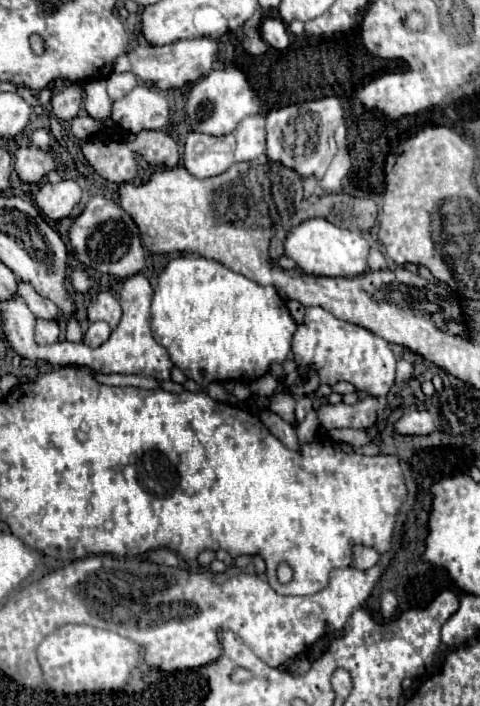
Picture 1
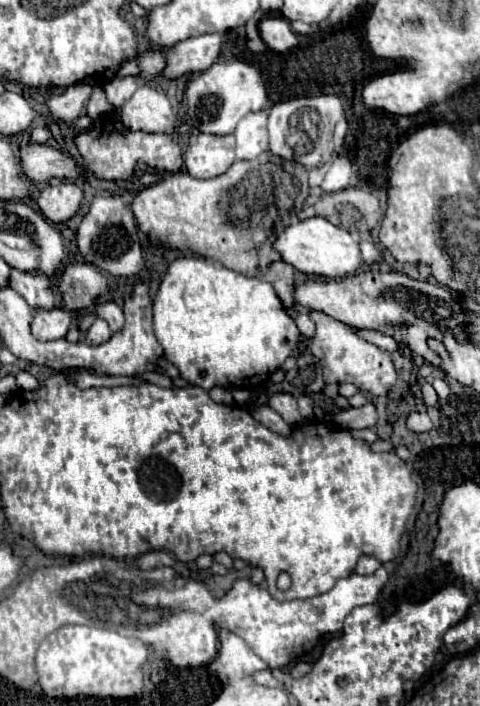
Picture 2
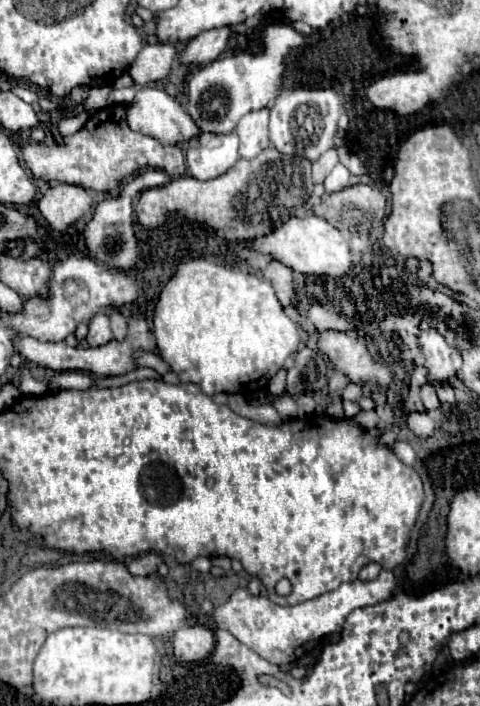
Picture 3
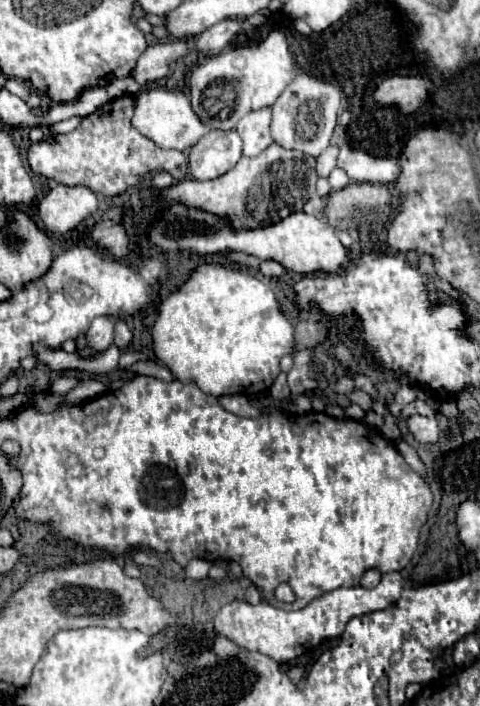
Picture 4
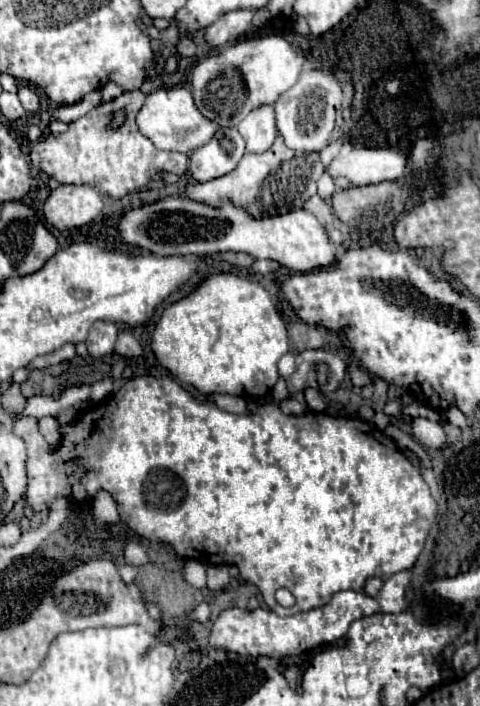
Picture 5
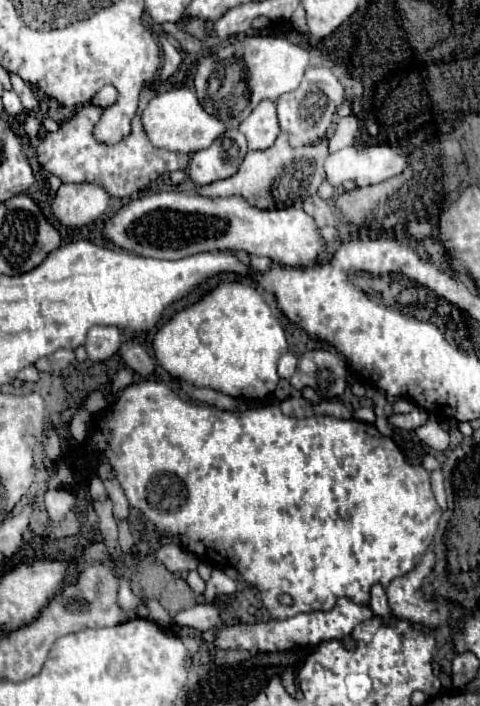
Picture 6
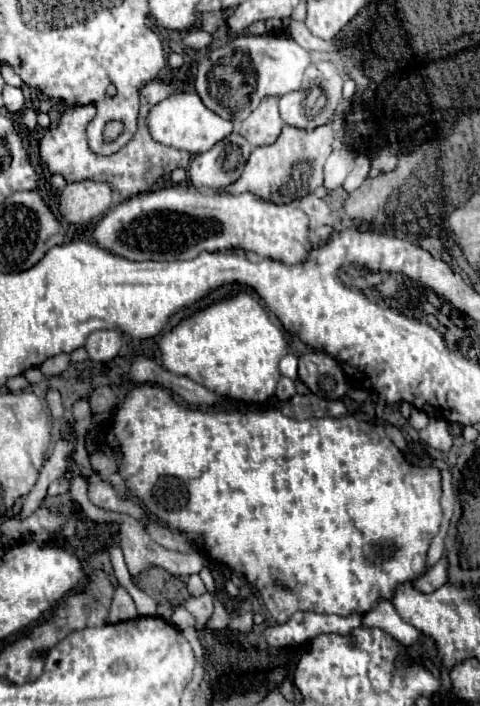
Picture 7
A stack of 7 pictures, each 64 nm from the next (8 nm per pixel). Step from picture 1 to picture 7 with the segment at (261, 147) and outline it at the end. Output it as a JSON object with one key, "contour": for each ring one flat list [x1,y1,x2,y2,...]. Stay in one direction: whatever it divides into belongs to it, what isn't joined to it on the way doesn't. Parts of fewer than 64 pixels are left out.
{"contour":[[266,96,260,106,242,122,240,134,252,146,266,146,272,144,280,130,284,128,284,120,278,110,278,96]]}

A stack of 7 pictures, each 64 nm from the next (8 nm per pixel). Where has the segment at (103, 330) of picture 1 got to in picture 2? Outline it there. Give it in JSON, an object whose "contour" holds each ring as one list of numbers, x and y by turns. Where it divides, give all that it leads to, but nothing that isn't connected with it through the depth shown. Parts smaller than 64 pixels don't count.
{"contour":[[96,318,92,328,86,332,86,344,90,344,90,346,104,344,110,336,112,336,112,332,108,328,108,322,104,318]]}

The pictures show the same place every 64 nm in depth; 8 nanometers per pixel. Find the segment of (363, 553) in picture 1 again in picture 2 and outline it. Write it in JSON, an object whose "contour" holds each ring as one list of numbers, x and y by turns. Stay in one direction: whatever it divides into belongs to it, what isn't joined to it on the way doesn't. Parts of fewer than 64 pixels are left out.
{"contour":[[366,556,366,558,360,558,358,560,358,566,356,566,356,574,362,574,362,576,370,576,374,574,382,564,374,558,374,556]]}

